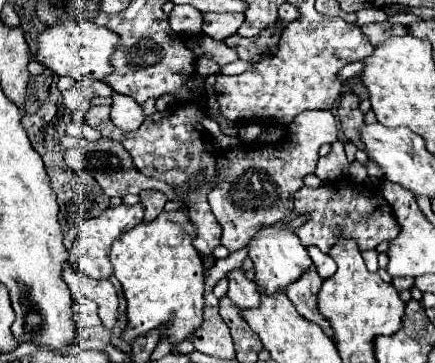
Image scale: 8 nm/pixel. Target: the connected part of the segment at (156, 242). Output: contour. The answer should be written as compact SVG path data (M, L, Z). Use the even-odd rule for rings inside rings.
M182 210L162 212L152 222L138 224L124 232L112 244L110 262L128 300L128 328L124 330L124 340L128 342L160 324L170 324L164 338L176 344L186 340L202 324L204 266L200 252L196 252L192 244L196 234L184 222L192 220Z

